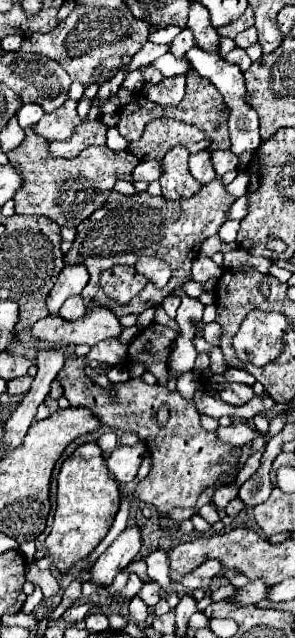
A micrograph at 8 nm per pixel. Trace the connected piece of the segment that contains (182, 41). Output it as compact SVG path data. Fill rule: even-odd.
M183 28L179 36L175 36L175 40L171 42L171 52L175 54L175 58L183 56L187 50L191 50L193 46L197 46L197 42L193 42L193 32L189 28Z

